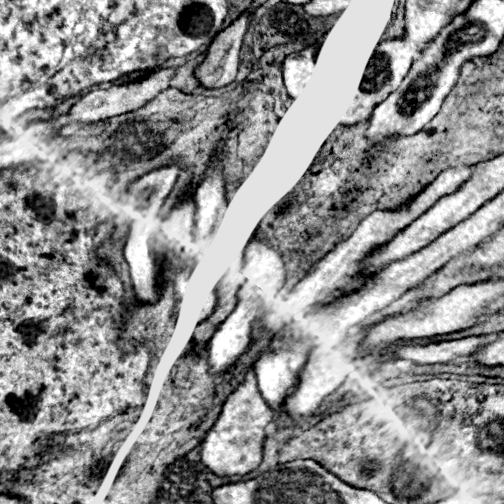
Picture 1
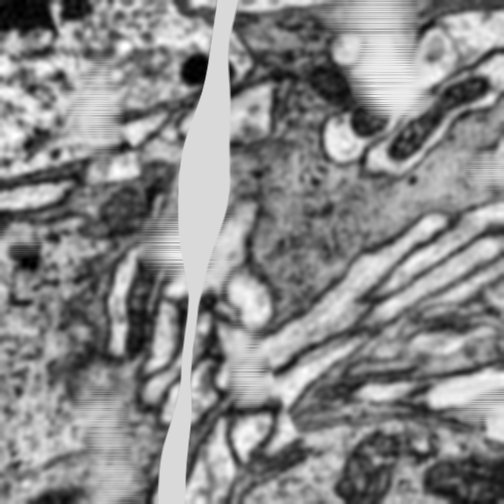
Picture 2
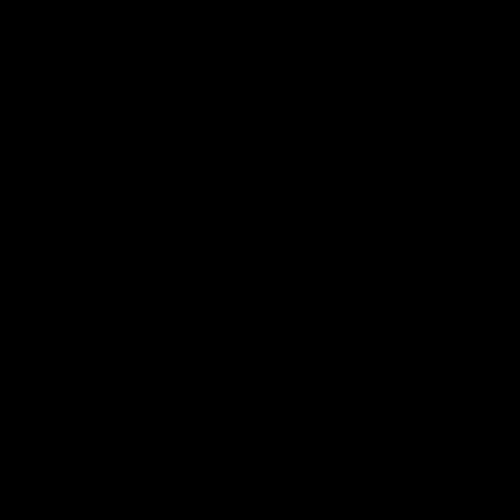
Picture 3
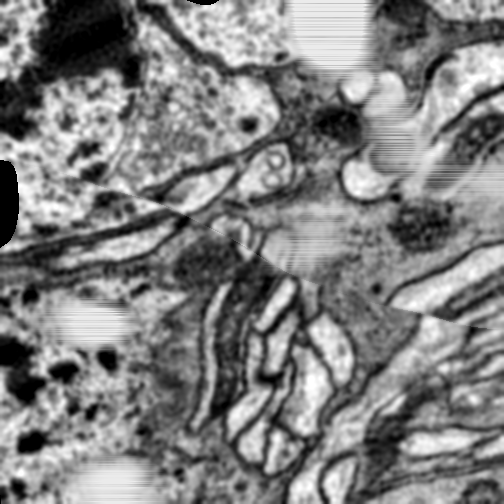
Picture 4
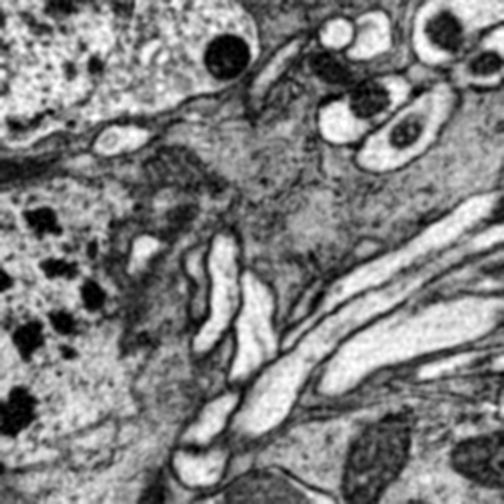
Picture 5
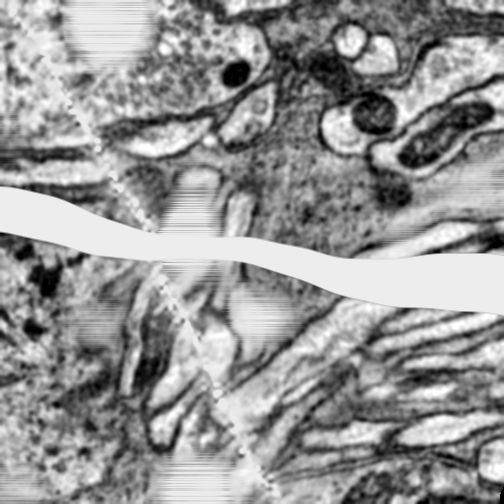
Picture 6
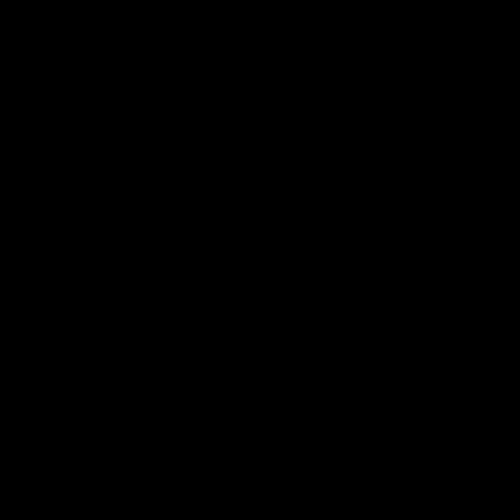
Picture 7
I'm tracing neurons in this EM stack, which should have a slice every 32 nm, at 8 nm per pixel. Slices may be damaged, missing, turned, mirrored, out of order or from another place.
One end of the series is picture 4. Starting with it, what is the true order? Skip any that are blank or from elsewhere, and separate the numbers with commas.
4, 6, 2, 1, 5

